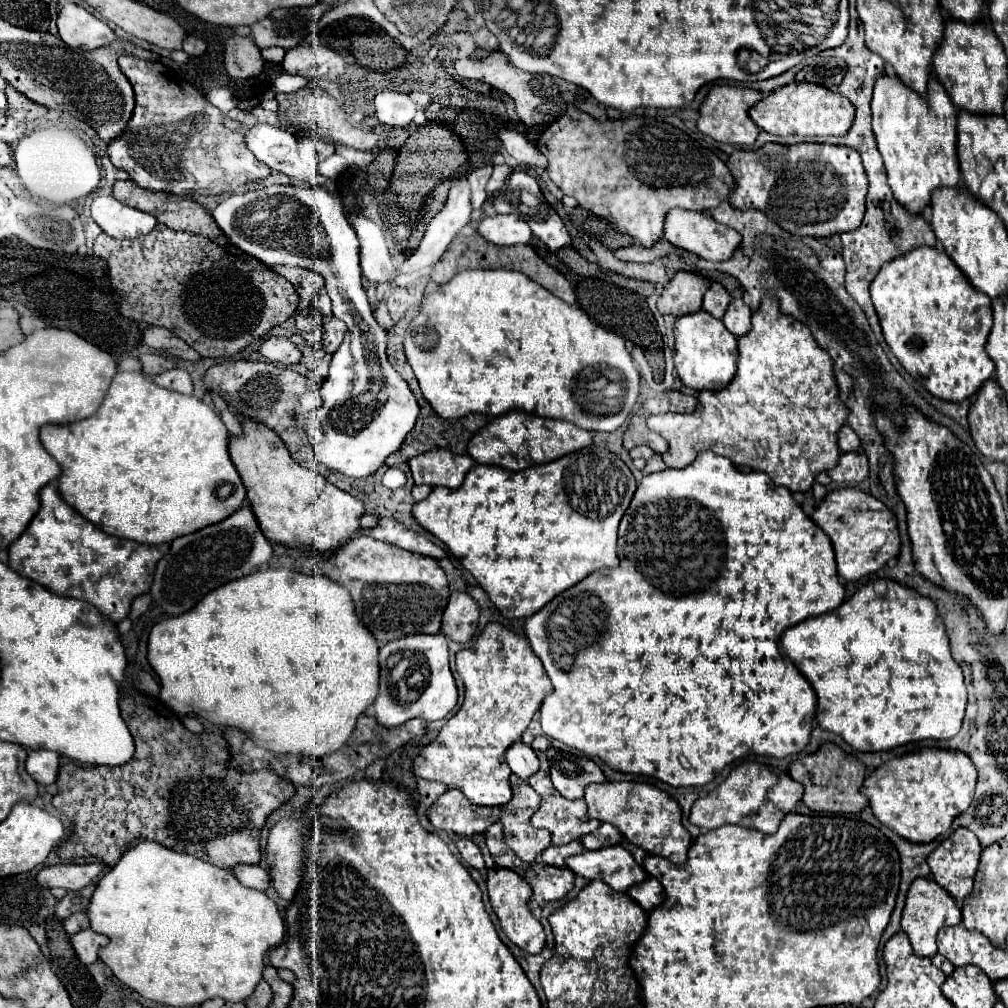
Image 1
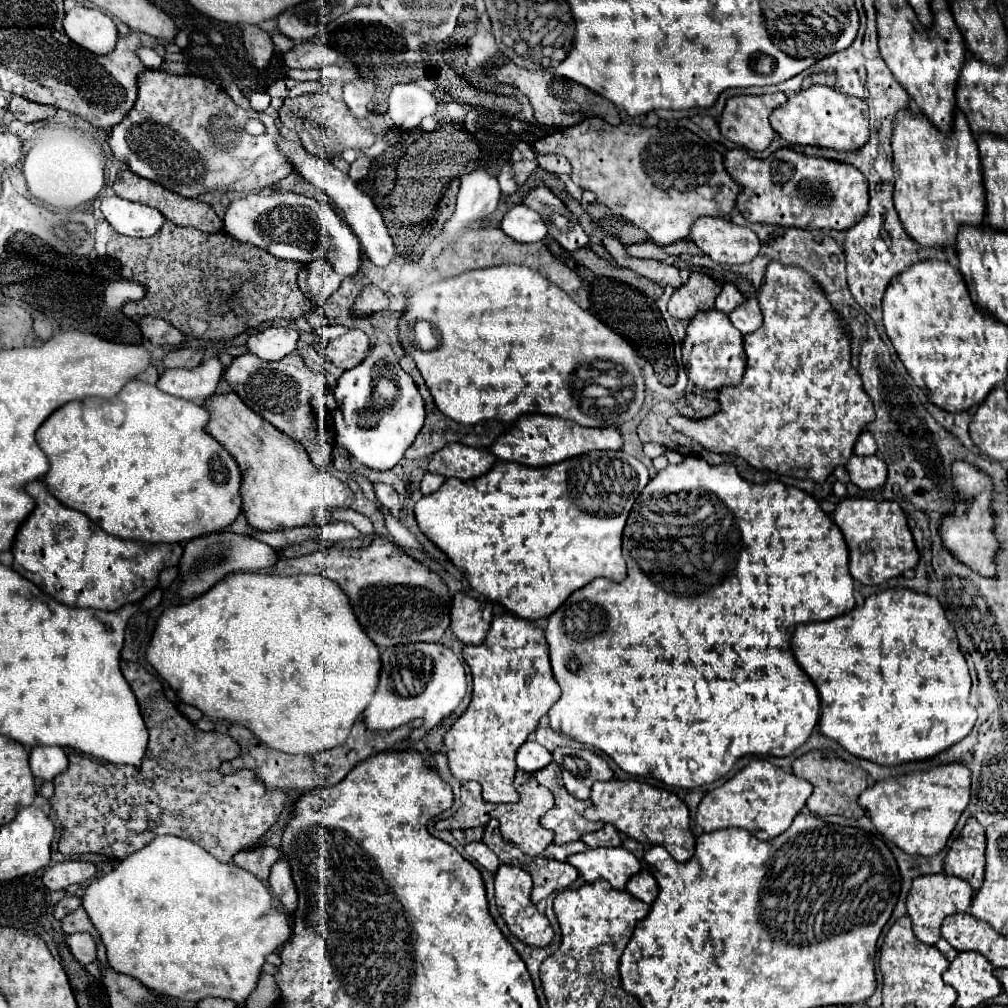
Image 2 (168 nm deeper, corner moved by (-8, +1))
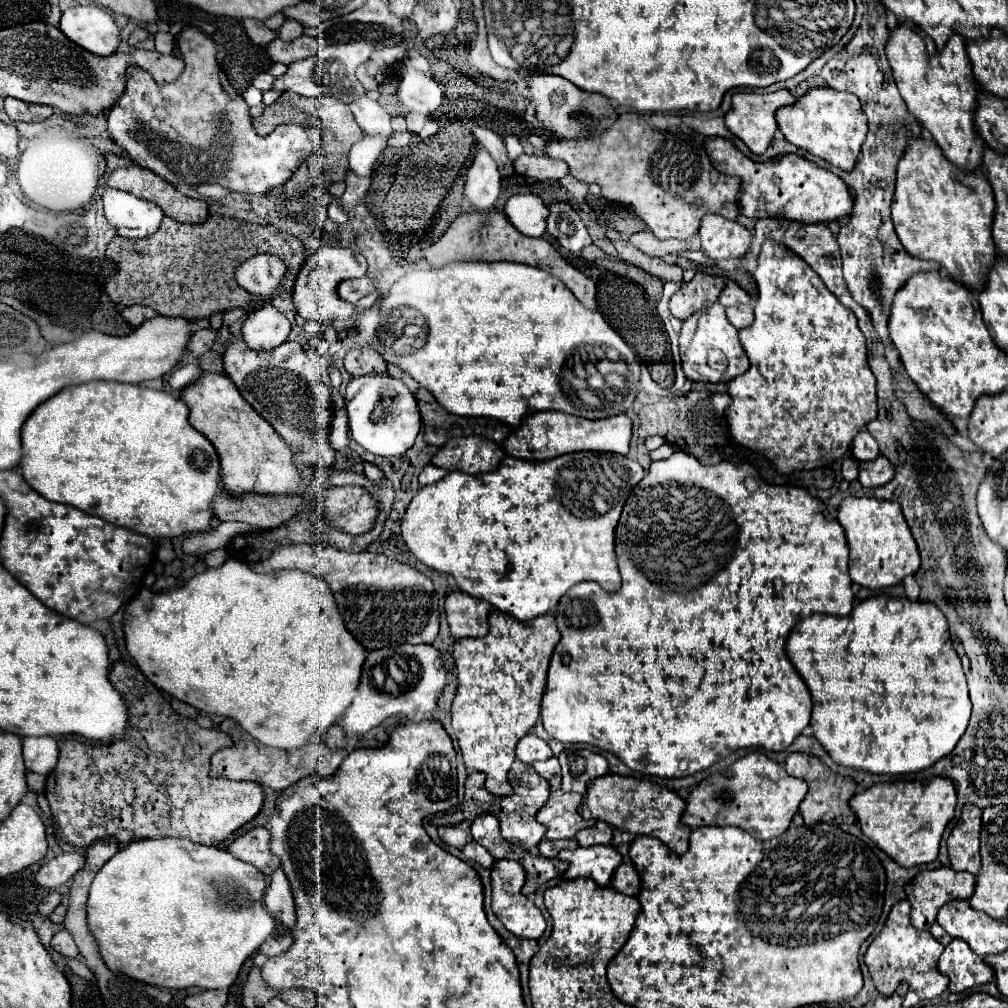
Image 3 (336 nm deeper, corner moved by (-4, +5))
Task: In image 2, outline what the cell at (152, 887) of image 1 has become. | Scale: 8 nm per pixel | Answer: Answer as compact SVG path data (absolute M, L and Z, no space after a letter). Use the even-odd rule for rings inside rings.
M172 835L156 837L144 849L122 859L116 869L92 881L82 907L100 933L114 971L130 975L162 995L194 1003L204 997L244 1003L258 983L266 955L278 951L290 937L286 915L272 907L272 895L256 875L234 863L220 863L200 845Z

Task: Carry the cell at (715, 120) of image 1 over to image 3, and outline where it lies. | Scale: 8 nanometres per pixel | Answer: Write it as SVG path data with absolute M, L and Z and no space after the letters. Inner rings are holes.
M778 89L774 93L734 93L732 107L726 113L724 121L726 121L728 131L732 131L736 137L740 137L752 153L762 155L766 151L766 147L772 143L774 133L778 129L776 119L774 119L776 109L782 107L784 103L794 103L794 101L796 101L794 95L790 95L790 91L786 91L786 89Z

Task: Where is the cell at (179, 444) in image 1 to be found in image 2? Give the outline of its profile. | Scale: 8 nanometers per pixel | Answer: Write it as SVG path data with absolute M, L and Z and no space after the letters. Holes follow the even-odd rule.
M136 379L128 381L116 397L104 399L100 405L96 405L96 399L70 401L36 431L36 443L50 463L44 483L60 503L88 515L106 533L122 539L182 543L220 531L234 523L242 511L240 469L232 455L204 431L208 417L202 405L172 397L156 385Z

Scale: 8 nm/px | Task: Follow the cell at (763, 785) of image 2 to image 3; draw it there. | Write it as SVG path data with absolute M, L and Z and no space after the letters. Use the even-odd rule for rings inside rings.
M748 753L746 757L732 763L726 771L704 779L690 793L682 821L692 829L704 825L736 825L748 831L754 839L768 841L782 835L790 827L800 801L806 797L806 791L806 781L788 775L776 761L770 761L762 753Z

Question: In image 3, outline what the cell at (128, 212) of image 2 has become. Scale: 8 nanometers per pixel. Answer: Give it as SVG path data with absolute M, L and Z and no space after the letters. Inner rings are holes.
M110 187L104 189L102 203L104 203L104 215L108 223L116 227L118 235L130 239L148 237L156 233L164 217L158 205Z

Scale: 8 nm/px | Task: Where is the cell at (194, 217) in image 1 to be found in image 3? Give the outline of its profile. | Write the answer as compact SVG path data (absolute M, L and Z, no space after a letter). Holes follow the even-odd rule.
M106 155L106 161L108 161L108 171L110 171L108 181L106 181L108 187L118 189L118 191L128 191L140 199L152 201L164 211L164 215L168 215L180 223L204 223L208 219L208 203L204 199L192 199L192 197L182 195L176 187L164 183L162 177L158 177L156 173L152 173L136 163L128 163L124 157Z

